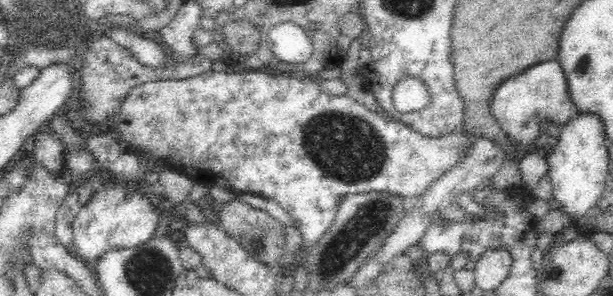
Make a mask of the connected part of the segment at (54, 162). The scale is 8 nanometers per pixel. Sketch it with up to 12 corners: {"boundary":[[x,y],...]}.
{"boundary":[[40,131],[34,139],[35,160],[48,171],[65,169],[67,149]]}

